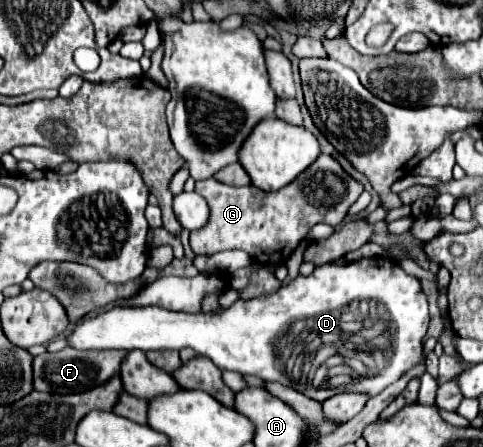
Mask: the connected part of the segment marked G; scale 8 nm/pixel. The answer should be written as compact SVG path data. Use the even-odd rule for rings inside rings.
M320 155L290 185L278 191L266 193L254 185L232 187L216 181L214 177L198 181L196 191L208 201L210 208L208 223L203 228L190 232L189 243L196 255L242 249L252 257L252 261L266 267L276 267L288 261L292 251L314 225L328 223L336 227L342 223L348 207L360 197L364 189L340 167L338 161L334 161L330 155Z

